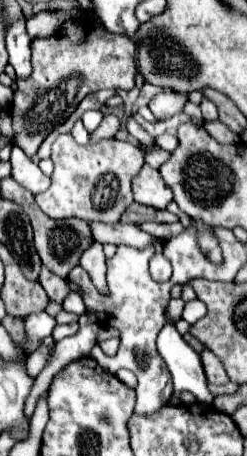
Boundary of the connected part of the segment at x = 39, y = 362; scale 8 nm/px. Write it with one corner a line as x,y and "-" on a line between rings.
42,345
42,349
38,349
34,355
28,357
28,361
26,361
26,369
28,369
28,375
30,375
30,377
36,377
36,375
44,369
46,359
48,359
50,353
52,353
52,351
50,351
46,345

